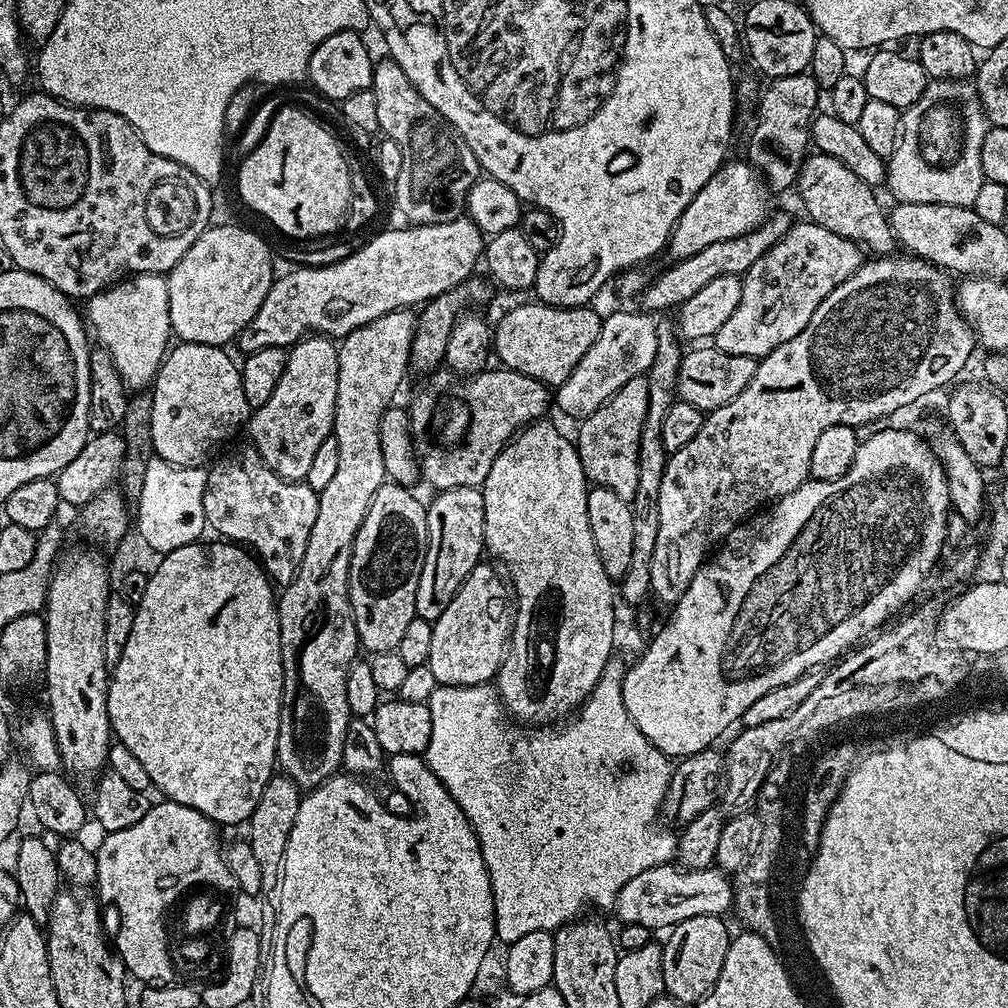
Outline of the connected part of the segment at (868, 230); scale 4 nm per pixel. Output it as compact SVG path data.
M823 154L805 156L794 188L800 191L800 200L808 211L807 219L811 223L826 226L826 230L834 230L834 234L853 240L861 249L872 254L888 254L897 247L889 213L886 208L884 212L876 197L877 189L862 182L862 178L858 178L858 174L852 173L847 166L842 166L838 158Z

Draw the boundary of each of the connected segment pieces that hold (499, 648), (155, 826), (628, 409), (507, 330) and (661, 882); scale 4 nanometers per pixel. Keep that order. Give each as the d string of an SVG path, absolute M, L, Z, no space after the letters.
M476 564L466 582L462 582L458 594L450 598L450 606L446 606L440 617L432 621L434 635L430 641L427 666L434 673L437 685L486 684L495 681L502 666L514 623L514 593L501 569L492 564Z
M161 799L159 803L160 804L153 803L149 806L146 810L146 815L143 818L138 818L138 822L134 822L134 826L130 826L126 830L107 833L107 835L103 837L105 840L101 842L100 848L97 847L95 849L95 887L97 889L100 888L100 892L98 891L99 899L101 901L109 900L109 902L116 907L117 914L120 915L120 929L116 932L116 944L114 940L115 951L118 953L120 963L124 965L125 969L127 969L131 975L133 972L133 974L141 980L141 985L144 986L160 986L173 979L172 972L164 968L168 964L168 959L166 959L166 953L164 953L164 924L162 923L162 921L164 921L164 908L168 908L168 904L172 904L172 896L178 895L180 888L196 890L199 884L204 888L232 888L234 884L231 870L229 870L225 857L222 855L222 844L220 846L220 840L216 837L216 832L218 832L217 825L213 824L211 820L208 820L198 810L194 810L190 806L182 806L178 802L166 799Z
M647 375L631 378L600 409L580 420L574 441L585 478L597 488L614 490L618 498L629 502L638 490L638 446L646 422L646 402L650 402Z
M520 304L494 324L494 356L512 372L521 372L538 382L559 386L570 378L571 372L598 338L601 314L592 306L558 308L551 304Z
M675 863L659 864L630 878L619 891L614 905L623 925L634 924L651 930L671 929L686 918L725 915L733 907L733 881L720 868L682 868Z

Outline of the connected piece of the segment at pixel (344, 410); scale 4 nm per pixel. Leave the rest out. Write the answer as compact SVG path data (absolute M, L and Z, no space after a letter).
M399 308L390 314L382 314L382 318L374 318L366 326L354 330L349 336L339 341L338 347L338 394L336 409L332 423L332 435L338 442L338 471L326 486L326 490L318 493L318 518L314 518L314 526L310 529L310 542L306 542L306 554L298 566L296 576L291 584L279 593L278 603L284 612L300 612L300 608L316 608L316 622L320 632L324 632L324 620L328 616L352 616L352 607L348 597L348 579L350 578L350 558L354 550L354 538L370 510L370 502L374 494L386 482L384 459L382 458L382 442L380 427L382 414L393 407L396 391L410 369L412 359L412 339L416 333L417 313L407 308Z

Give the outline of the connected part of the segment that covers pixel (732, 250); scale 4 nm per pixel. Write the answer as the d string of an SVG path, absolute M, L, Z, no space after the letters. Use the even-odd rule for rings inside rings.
M773 211L757 228L751 228L746 234L738 238L726 238L726 242L713 242L711 246L706 246L706 250L698 250L698 254L690 254L690 258L678 260L670 264L657 280L653 279L642 293L643 307L652 314L664 314L667 308L679 309L681 304L685 304L706 282L714 282L714 278L719 276L739 276L743 277L749 266L758 262L770 246L774 246L782 239L792 227L794 220L784 212Z

